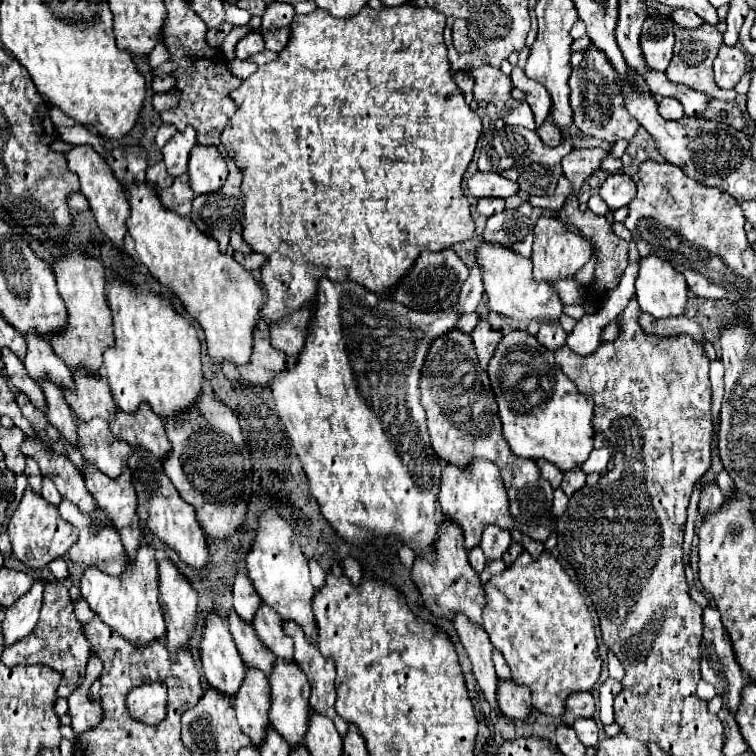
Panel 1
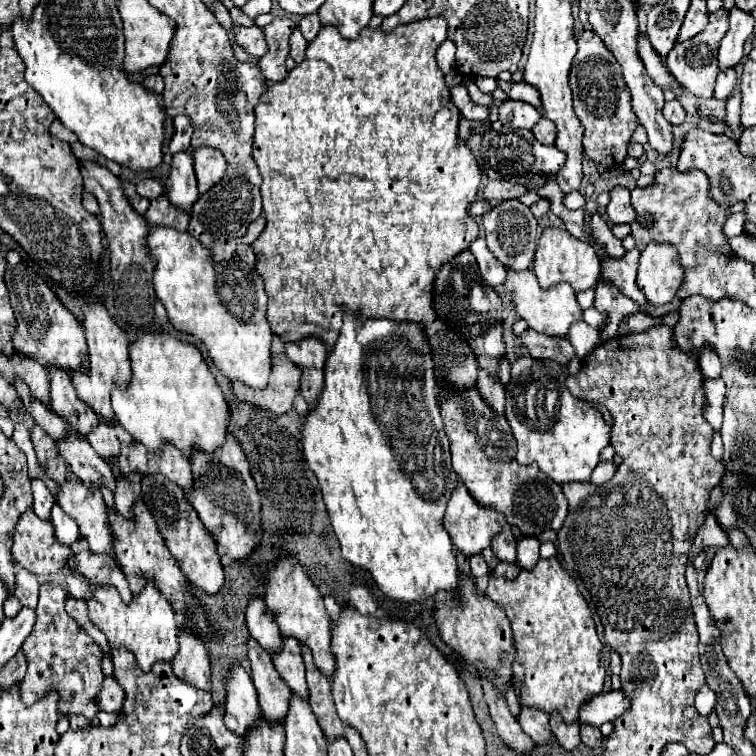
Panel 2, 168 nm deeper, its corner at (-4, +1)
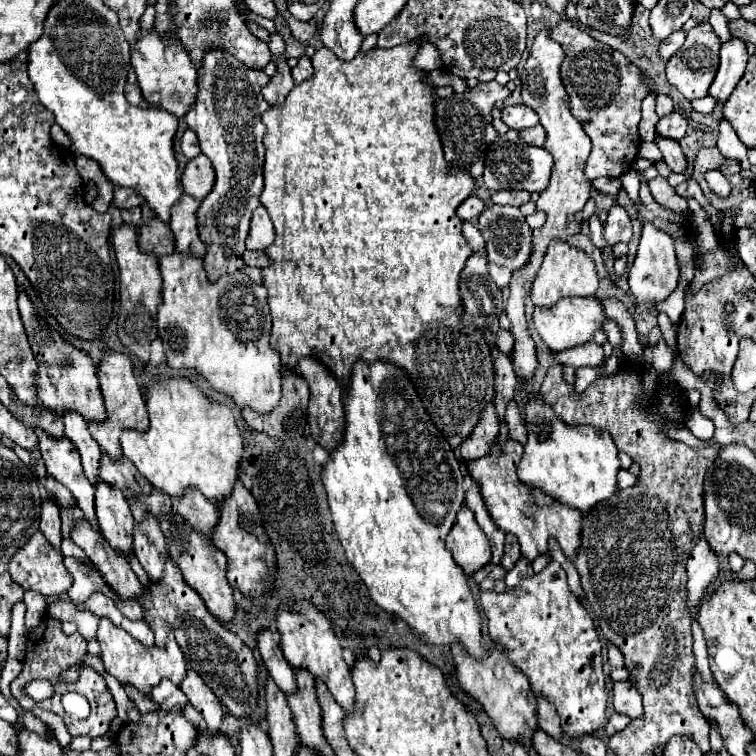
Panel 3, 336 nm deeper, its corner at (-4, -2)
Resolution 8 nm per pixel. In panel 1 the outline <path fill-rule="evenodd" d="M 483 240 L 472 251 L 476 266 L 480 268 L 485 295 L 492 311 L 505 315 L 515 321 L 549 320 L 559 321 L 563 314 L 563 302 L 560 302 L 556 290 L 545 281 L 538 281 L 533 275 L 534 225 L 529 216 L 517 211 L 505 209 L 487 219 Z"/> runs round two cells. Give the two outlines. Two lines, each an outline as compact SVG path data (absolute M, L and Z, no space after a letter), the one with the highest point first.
M505 209L487 219L483 240L504 245L531 258L533 253L534 225L529 216Z
M481 240L478 247L472 251L476 266L480 268L485 295L492 311L505 315L515 321L549 320L559 321L563 314L563 302L560 302L556 290L545 281L538 281L533 275L533 261L523 257L504 245Z

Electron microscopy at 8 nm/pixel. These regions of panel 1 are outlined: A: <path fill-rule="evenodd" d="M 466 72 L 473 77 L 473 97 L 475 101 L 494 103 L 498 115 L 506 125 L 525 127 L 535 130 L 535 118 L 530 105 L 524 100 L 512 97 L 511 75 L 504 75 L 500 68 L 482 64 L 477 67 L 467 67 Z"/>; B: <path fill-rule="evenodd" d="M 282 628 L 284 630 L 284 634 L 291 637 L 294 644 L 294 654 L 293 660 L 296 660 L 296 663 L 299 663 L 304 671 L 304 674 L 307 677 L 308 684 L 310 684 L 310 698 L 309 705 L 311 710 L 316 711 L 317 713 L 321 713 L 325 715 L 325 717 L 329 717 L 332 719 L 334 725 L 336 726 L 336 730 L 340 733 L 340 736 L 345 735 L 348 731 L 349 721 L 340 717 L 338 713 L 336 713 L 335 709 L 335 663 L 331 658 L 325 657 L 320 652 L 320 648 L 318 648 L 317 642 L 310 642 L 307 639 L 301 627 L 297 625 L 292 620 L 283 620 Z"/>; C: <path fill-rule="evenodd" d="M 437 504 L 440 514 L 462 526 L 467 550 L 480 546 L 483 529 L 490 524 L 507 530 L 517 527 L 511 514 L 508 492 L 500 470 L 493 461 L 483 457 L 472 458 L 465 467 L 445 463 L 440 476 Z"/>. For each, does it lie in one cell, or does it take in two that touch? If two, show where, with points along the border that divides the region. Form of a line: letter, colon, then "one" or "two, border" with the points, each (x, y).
A: one
B: one
C: one

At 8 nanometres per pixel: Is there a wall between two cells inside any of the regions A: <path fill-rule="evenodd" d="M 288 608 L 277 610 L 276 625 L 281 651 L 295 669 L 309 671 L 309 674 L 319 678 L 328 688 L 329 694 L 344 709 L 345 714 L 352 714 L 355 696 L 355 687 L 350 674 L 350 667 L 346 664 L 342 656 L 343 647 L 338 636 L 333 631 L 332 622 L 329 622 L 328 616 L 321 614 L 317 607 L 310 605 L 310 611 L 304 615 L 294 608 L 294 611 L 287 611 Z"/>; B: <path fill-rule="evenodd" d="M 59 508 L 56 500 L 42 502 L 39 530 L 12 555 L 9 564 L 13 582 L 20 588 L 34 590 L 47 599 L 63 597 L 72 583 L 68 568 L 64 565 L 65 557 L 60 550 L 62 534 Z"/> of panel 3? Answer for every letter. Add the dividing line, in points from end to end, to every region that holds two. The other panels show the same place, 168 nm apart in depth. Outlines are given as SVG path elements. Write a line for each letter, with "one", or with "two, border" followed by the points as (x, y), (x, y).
A: one
B: two, border (39, 529), (43, 536), (60, 551)

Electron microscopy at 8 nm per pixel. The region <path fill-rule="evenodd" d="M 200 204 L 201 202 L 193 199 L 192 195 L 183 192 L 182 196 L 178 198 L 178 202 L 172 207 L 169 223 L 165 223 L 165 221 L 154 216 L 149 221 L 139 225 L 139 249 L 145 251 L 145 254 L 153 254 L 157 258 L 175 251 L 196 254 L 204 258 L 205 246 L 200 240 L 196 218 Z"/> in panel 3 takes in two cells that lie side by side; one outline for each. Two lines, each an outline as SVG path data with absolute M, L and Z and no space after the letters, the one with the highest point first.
M183 192L172 207L169 224L175 236L175 251L204 258L205 246L200 240L196 218L200 204L201 202L193 199L192 195Z
M154 216L149 221L141 223L139 227L139 249L145 251L145 254L161 258L175 252L175 236L169 223Z

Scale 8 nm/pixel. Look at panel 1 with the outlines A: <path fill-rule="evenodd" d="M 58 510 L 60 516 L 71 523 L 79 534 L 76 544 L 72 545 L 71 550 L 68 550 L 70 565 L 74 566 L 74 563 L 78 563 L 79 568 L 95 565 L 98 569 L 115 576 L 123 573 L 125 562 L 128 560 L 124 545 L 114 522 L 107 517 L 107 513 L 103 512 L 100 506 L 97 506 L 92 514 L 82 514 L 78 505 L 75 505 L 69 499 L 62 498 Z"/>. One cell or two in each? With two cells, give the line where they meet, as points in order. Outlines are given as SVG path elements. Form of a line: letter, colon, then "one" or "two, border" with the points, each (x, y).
A: one

